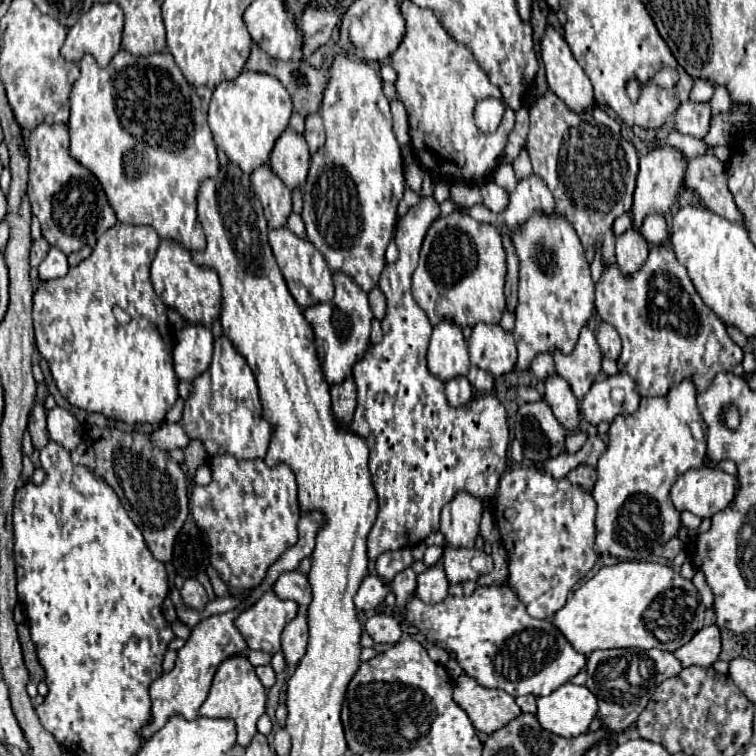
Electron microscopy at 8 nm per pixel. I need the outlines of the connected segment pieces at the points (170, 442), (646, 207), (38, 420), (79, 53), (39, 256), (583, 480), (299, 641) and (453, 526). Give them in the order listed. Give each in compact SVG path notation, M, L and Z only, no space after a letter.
M167 423L165 427L161 427L159 431L155 431L151 435L151 441L159 447L159 449L165 449L165 451L173 451L173 449L185 449L191 439L189 435L181 429L179 423Z
M657 145L653 149L649 149L649 153L645 157L641 157L641 165L639 165L639 175L637 175L637 189L635 189L635 203L633 203L633 227L637 229L643 221L643 217L651 215L651 213L667 213L675 201L675 195L679 191L679 185L683 181L683 175L687 171L689 159L683 155L681 149L673 147L673 145Z
M35 403L33 407L33 413L29 415L29 425L27 425L29 433L31 433L31 439L33 439L33 447L35 449L43 449L49 441L49 435L47 435L47 425L45 425L45 409L43 405Z
M95 3L81 19L69 29L67 39L61 47L61 55L67 61L81 61L85 53L91 53L97 61L97 65L105 67L113 55L121 49L121 33L123 33L123 11L117 3Z
M37 239L37 241L33 241L29 257L31 267L39 267L39 263L45 259L47 251L49 251L49 243L47 243L45 239Z
M577 467L573 473L573 483L579 483L583 489L591 491L593 489L593 481L595 481L595 469L591 467Z
M299 611L299 615L289 625L285 625L281 633L281 641L283 641L283 653L285 653L287 663L297 665L297 661L301 661L301 657L305 655L305 649L309 643L305 611Z
M459 491L451 503L441 511L441 533L447 545L473 547L479 535L479 521L485 509L485 499L477 499L471 493Z

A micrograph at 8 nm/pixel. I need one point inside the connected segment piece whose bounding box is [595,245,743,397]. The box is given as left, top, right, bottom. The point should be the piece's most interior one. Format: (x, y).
(664, 325)

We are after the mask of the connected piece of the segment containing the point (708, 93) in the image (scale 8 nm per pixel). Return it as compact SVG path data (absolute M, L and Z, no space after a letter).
M695 79L693 91L691 91L691 99L693 101L709 101L713 97L713 91L715 91L715 85L711 81Z

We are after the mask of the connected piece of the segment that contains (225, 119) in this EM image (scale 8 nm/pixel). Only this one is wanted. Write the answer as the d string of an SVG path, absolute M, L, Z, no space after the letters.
M243 71L235 81L225 81L215 87L209 107L209 127L219 149L225 151L231 163L237 163L245 173L269 161L269 153L277 137L287 129L293 113L289 91L267 73Z

